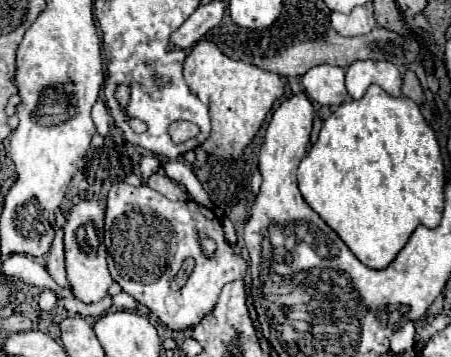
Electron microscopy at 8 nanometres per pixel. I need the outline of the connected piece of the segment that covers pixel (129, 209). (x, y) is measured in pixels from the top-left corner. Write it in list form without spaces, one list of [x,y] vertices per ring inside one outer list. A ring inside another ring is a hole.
[[[126,182],[114,184],[108,192],[104,244],[108,248],[108,270],[112,278],[174,332],[192,330],[202,316],[214,310],[222,286],[244,280],[248,270],[240,248],[226,242],[222,224],[212,210],[192,200],[172,202],[148,186],[134,188]],[[198,236],[210,236],[216,242],[214,256],[202,256]],[[188,256],[194,258],[196,266],[186,284],[174,288],[172,280]]]

